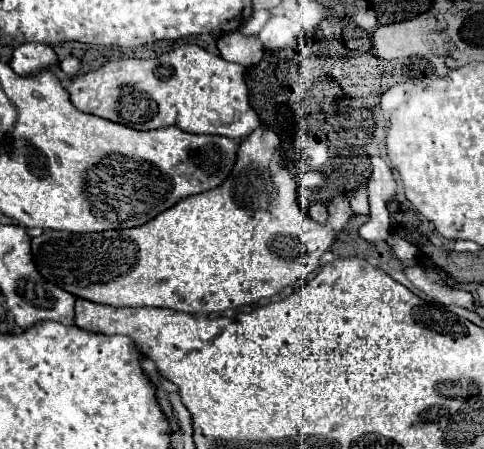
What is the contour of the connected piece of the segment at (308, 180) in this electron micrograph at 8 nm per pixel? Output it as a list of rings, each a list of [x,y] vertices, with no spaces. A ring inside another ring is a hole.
[[[312,170],[300,172],[298,182],[300,182],[300,186],[318,186],[318,182],[322,182],[322,174]]]

